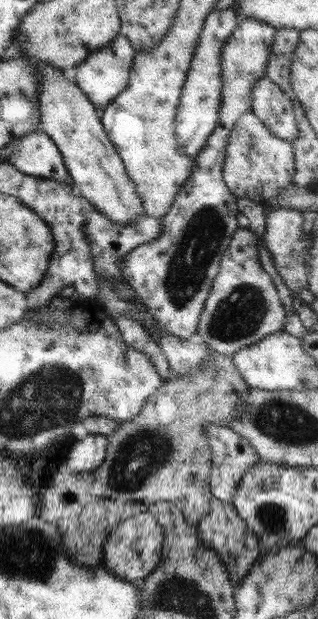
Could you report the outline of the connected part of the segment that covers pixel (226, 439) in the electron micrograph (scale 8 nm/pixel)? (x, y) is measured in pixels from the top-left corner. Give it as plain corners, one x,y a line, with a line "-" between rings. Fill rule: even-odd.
209,423
205,427
205,434
211,451
211,497
231,503
237,483
259,462
259,457
254,453
252,446
228,426

